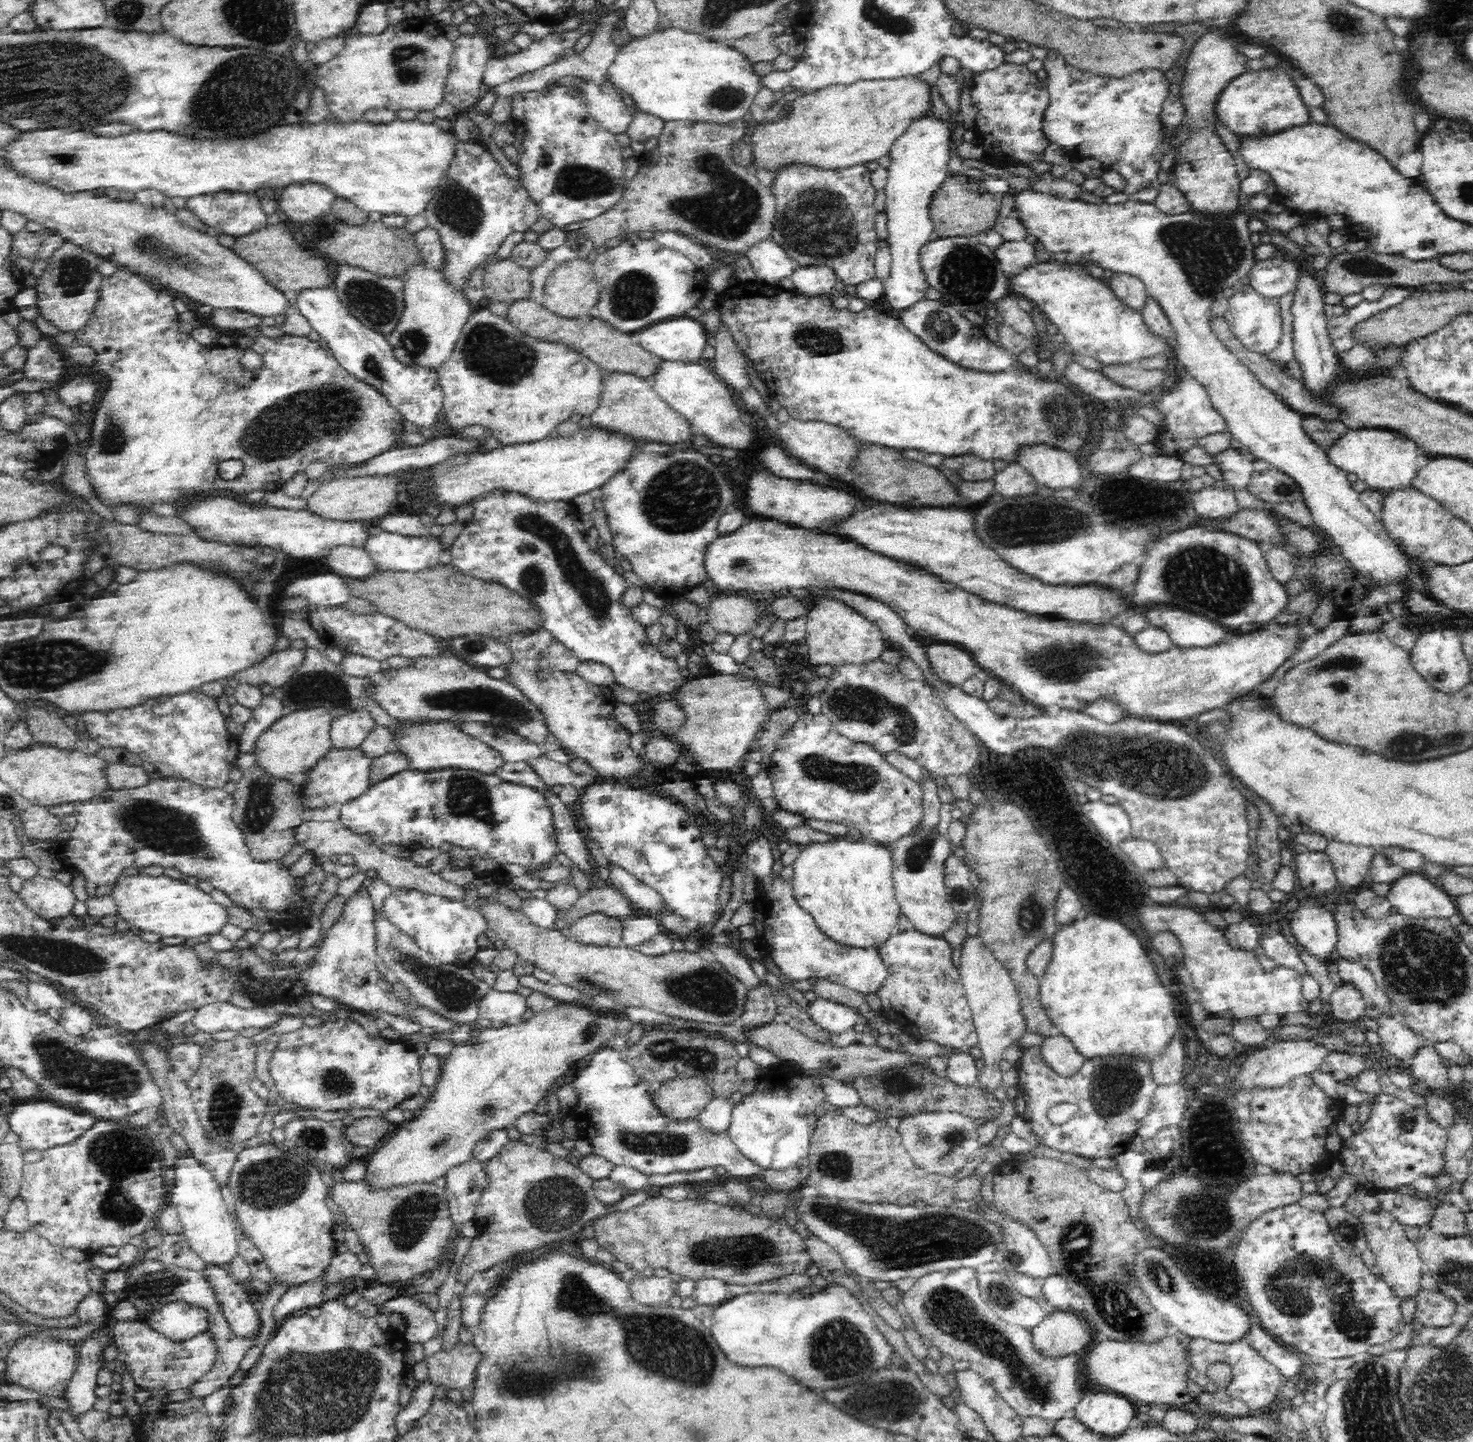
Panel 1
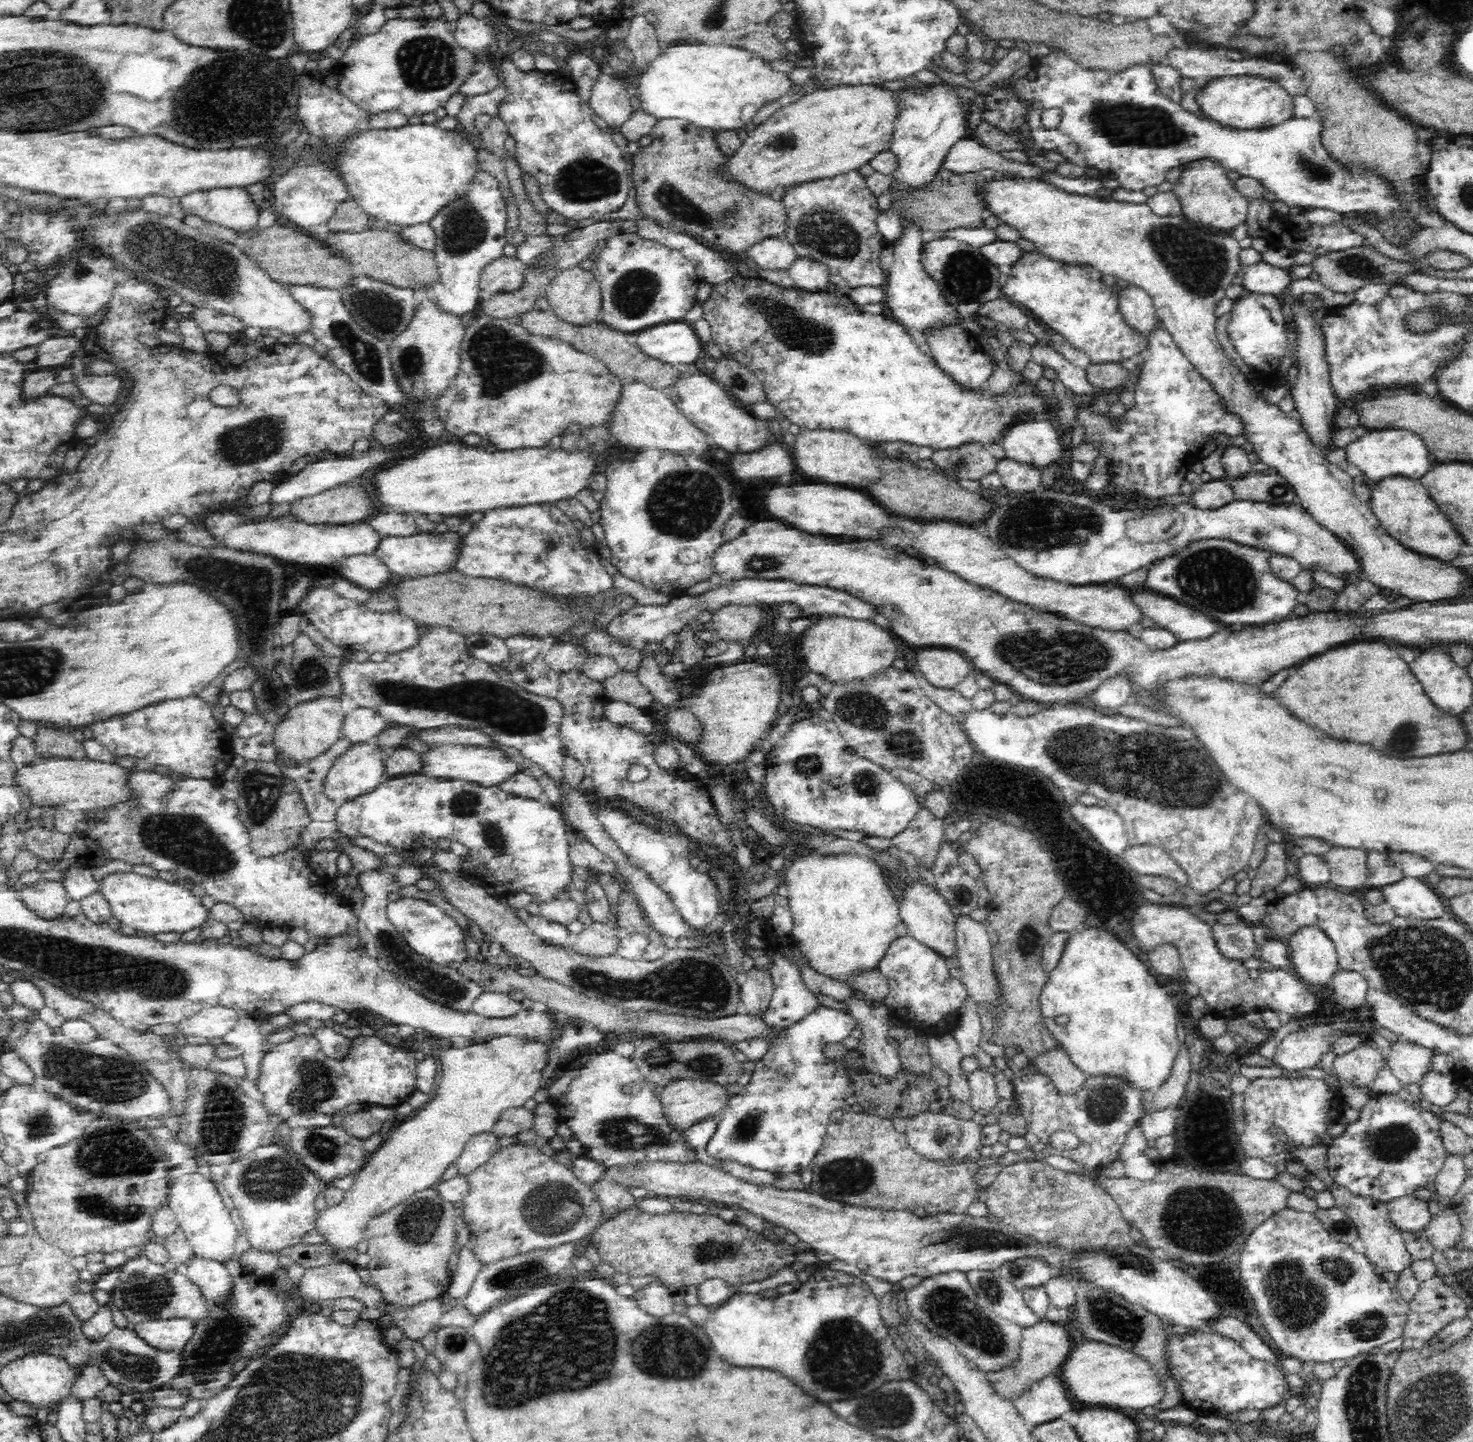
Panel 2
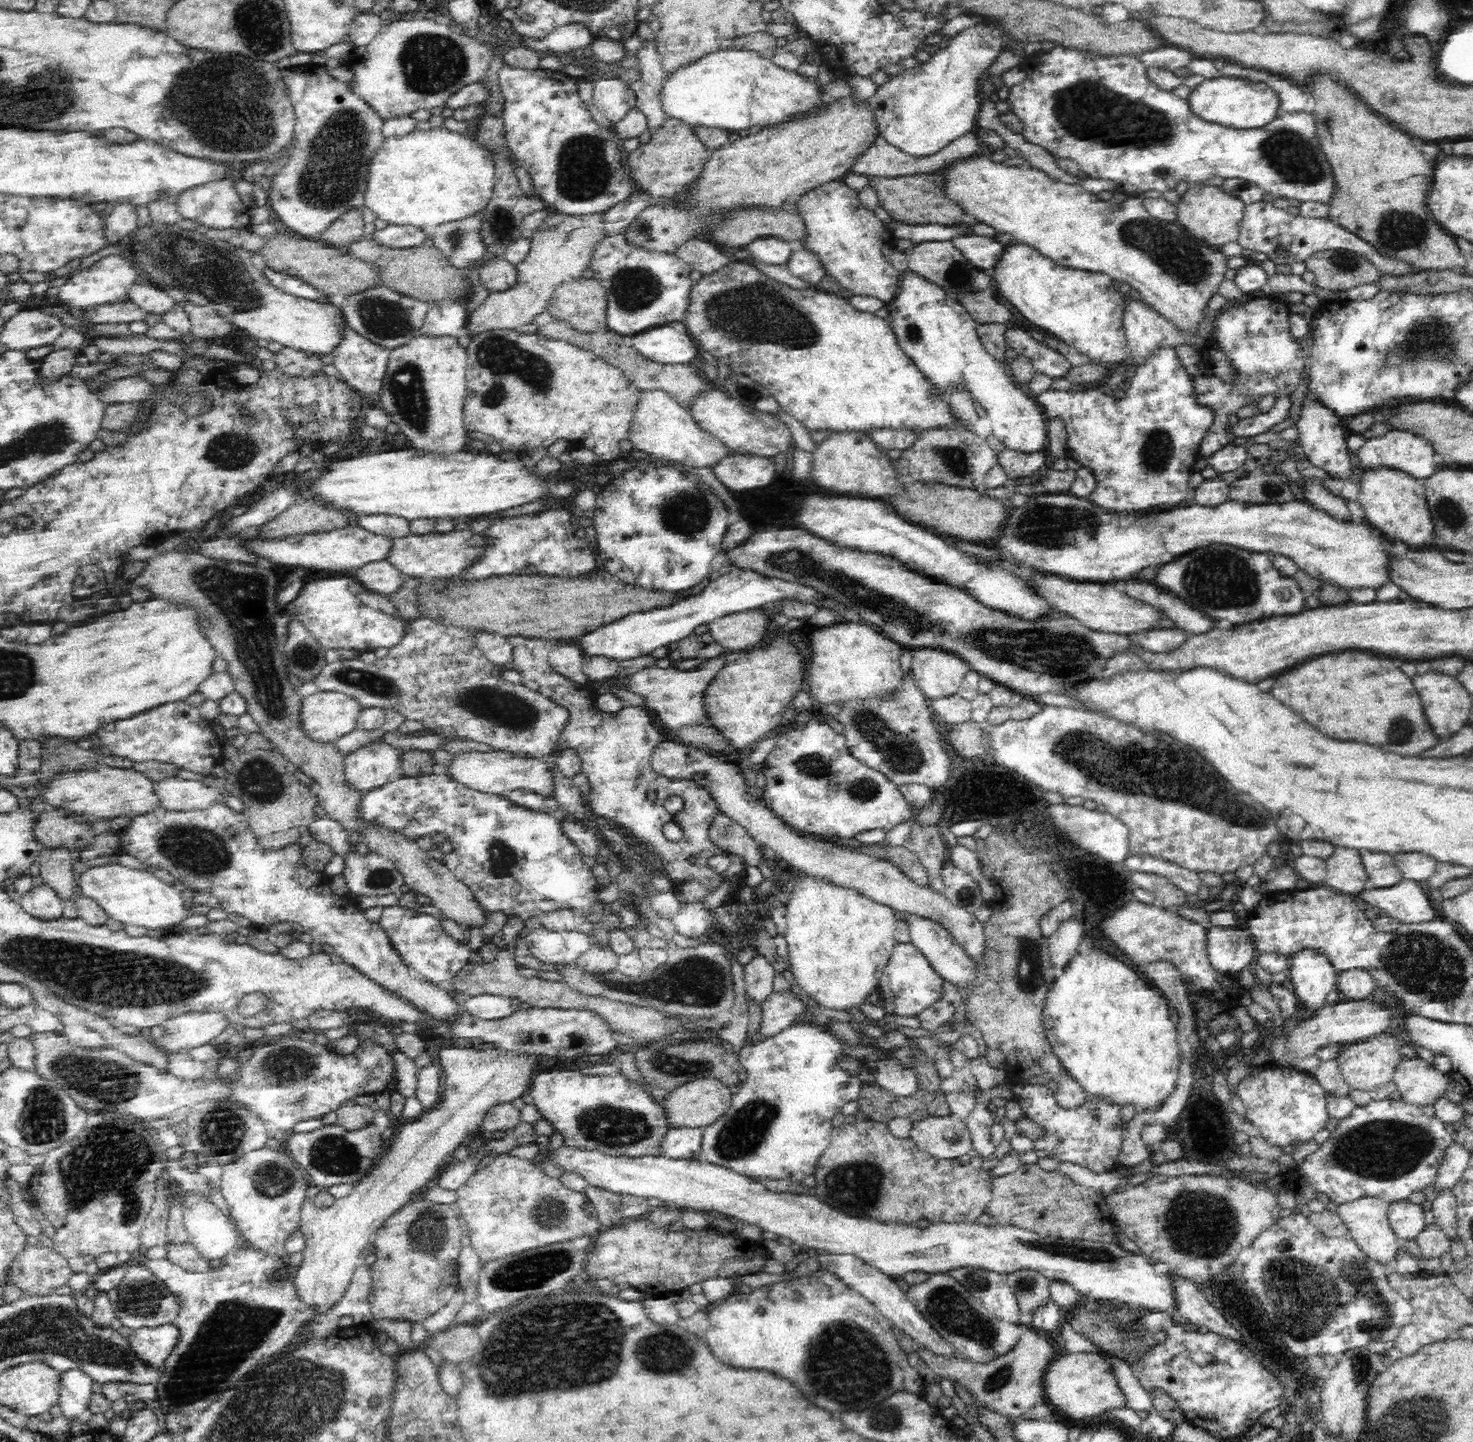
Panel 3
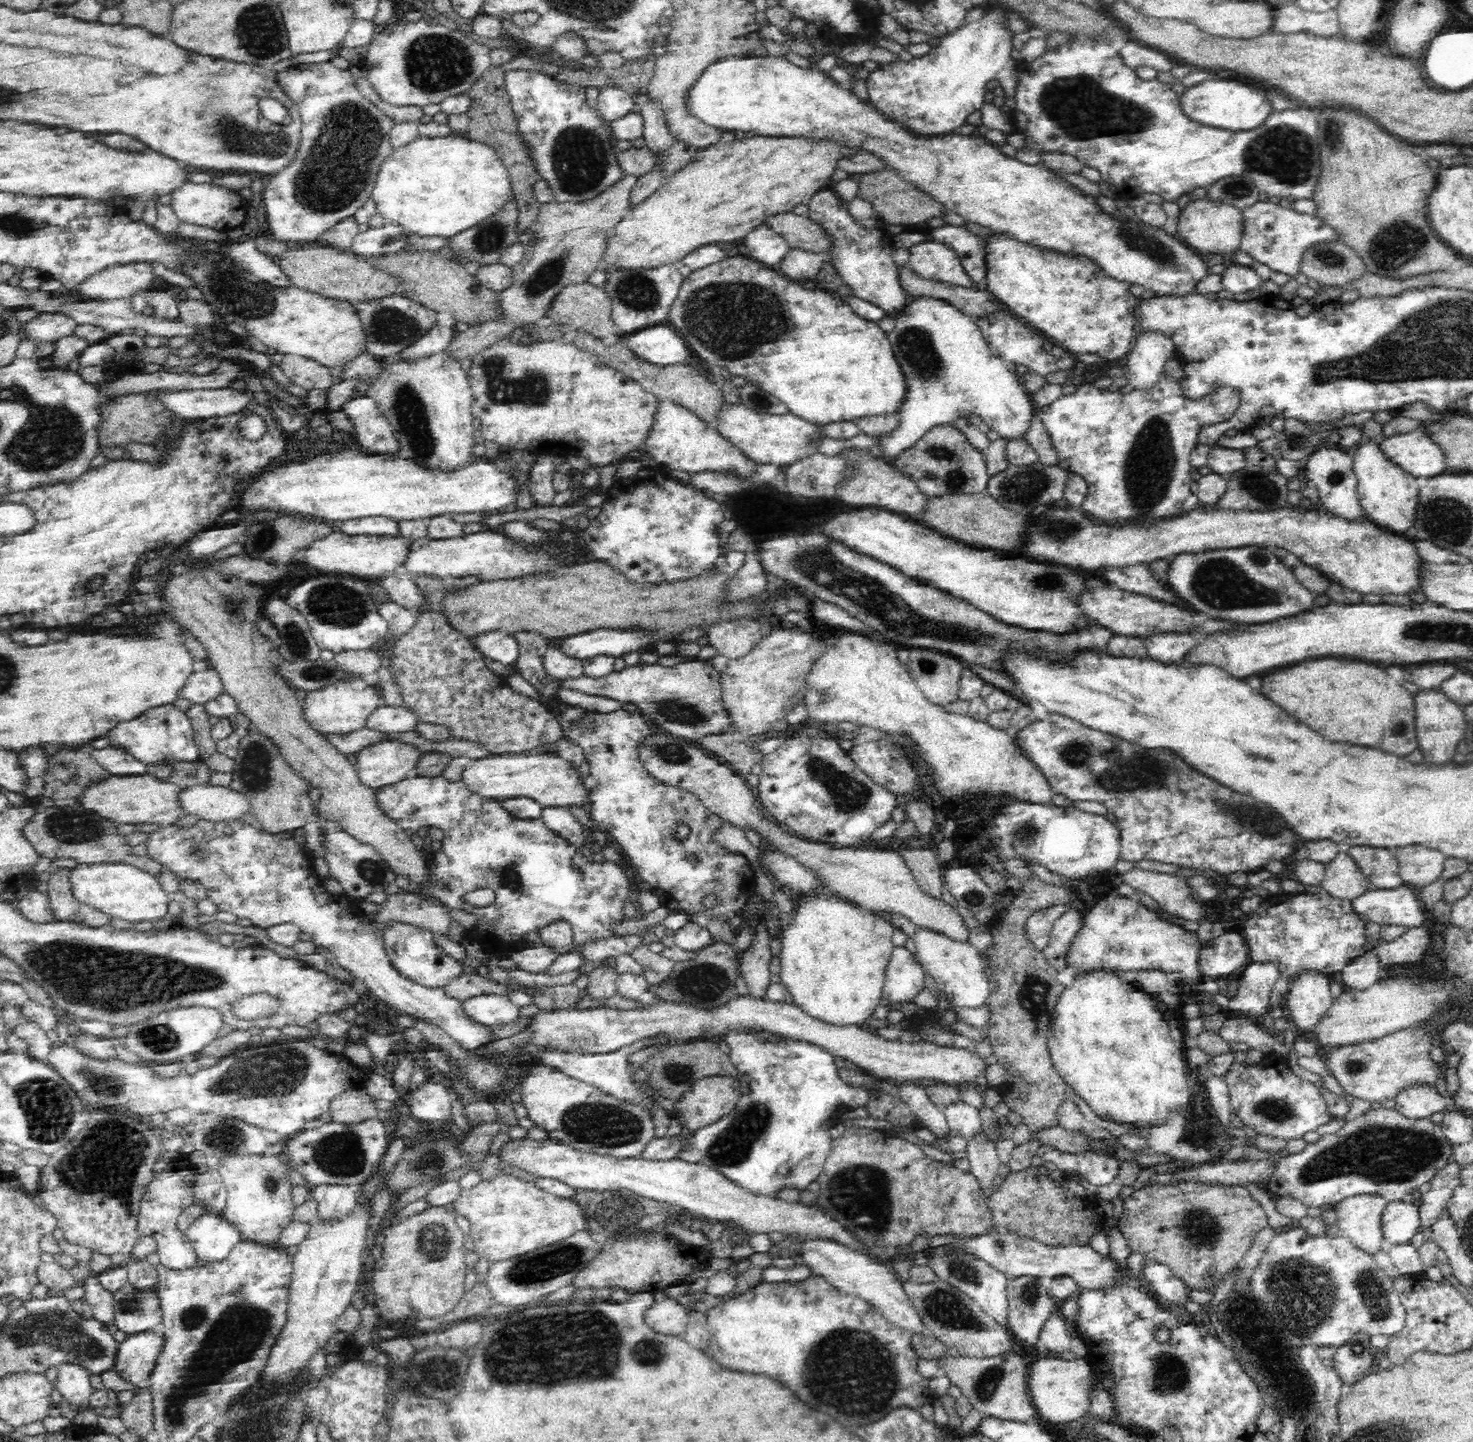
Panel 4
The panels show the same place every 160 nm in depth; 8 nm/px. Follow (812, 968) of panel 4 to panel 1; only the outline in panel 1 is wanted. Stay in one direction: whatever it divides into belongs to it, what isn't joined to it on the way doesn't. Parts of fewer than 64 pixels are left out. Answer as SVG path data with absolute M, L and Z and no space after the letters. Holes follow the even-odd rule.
M849 836L837 838L838 840L823 841L800 847L802 852L800 852L800 855L796 858L793 865L794 877L792 884L794 895L798 898L800 905L810 915L814 916L816 923L818 923L818 927L820 927L826 935L837 940L838 943L854 945L854 947L867 947L870 945L876 945L876 947L879 947L881 944L886 942L887 938L890 938L890 936L895 933L898 924L898 917L901 914L901 909L895 894L895 887L893 885L893 857L891 856L890 846L869 841L866 838L861 840L853 840Z

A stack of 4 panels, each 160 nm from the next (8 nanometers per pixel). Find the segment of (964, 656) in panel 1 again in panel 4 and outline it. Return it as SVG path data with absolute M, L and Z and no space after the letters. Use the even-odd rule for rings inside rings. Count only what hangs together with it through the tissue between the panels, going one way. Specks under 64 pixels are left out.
M910 649L906 665L928 702L940 706L959 698L959 682L966 665L960 658L930 650Z

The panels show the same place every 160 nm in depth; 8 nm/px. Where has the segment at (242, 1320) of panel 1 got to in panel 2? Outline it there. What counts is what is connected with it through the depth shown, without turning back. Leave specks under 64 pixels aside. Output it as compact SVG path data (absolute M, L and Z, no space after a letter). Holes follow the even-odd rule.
M194 1256L188 1260L186 1273L200 1287L204 1298L218 1309L230 1309L234 1304L234 1277L221 1262Z

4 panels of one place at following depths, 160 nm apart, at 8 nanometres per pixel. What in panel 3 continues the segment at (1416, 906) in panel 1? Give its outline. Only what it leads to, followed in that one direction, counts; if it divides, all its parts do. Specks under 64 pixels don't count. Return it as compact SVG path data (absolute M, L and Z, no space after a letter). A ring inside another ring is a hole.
M1403 879L1389 888L1365 889L1356 898L1372 904L1401 923L1421 923L1436 920L1438 912L1430 902L1428 890L1414 880Z

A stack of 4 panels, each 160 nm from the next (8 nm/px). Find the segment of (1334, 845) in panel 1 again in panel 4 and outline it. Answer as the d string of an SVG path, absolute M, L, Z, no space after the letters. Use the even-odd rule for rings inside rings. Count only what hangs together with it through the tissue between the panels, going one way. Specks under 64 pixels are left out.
M1344 851L1325 864L1325 878L1321 886L1340 900L1354 900L1371 888L1371 882L1358 867L1357 861Z

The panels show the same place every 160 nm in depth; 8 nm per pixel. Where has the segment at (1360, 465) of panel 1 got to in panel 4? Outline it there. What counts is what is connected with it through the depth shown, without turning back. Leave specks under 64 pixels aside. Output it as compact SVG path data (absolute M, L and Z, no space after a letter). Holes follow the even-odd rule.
M1421 427L1385 438L1377 444L1383 456L1403 468L1416 480L1428 480L1448 472L1442 449L1424 434Z

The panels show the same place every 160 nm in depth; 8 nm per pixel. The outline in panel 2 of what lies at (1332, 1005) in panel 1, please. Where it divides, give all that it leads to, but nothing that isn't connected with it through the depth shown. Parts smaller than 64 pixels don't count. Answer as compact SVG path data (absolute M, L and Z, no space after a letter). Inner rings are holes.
M1341 970L1334 974L1329 986L1333 989L1332 999L1348 1012L1354 1012L1365 1003L1366 991L1369 989L1360 974Z

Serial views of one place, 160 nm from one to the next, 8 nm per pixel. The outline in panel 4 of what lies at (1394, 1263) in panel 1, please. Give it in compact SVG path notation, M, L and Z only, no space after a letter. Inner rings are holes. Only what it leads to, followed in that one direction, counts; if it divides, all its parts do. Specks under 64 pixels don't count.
M1378 1195L1350 1196L1333 1206L1337 1218L1335 1224L1344 1236L1364 1252L1374 1256L1382 1250L1387 1251L1388 1244L1382 1231L1381 1216L1388 1203L1386 1199Z

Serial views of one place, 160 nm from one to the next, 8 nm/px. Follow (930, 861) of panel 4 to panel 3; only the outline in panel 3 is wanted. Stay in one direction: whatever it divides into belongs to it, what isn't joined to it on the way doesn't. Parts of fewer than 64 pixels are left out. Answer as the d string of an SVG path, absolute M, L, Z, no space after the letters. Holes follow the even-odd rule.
M854 846L850 851L866 854L876 860L888 861L894 864L898 871L902 872L908 879L920 886L928 887L928 876L926 869L914 853L908 851L904 846Z

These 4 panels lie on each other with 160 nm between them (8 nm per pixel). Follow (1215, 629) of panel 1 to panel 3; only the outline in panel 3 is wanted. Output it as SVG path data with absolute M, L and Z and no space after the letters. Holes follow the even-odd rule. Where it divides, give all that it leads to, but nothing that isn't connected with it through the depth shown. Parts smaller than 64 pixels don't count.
M1128 582L1125 592L1128 596L1154 607L1161 616L1172 620L1178 631L1187 636L1202 635L1212 628L1213 618L1196 608L1190 608L1190 604L1186 604L1184 600L1158 592L1158 588L1152 584Z

